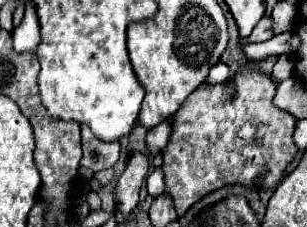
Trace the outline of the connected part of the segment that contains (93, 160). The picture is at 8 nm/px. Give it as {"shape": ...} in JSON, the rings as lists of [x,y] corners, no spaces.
{"shape":[[[80,125],[80,127],[82,127],[82,161],[80,161],[80,165],[94,173],[114,167],[114,163],[118,161],[118,155],[120,155],[118,141],[114,141],[114,143],[98,141],[98,137],[94,137],[90,133],[90,129],[86,129],[86,125]]]}

